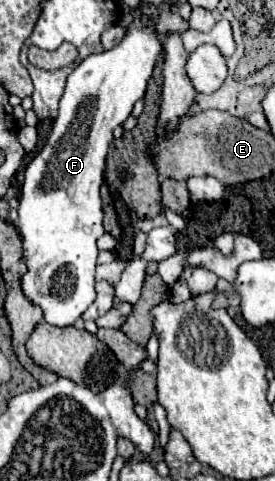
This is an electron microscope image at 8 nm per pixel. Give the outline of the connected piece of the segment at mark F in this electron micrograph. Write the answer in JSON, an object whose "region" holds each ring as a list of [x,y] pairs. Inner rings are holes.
{"region":[[[137,20],[127,28],[127,36],[113,50],[87,56],[67,78],[65,94],[59,102],[59,116],[53,124],[47,144],[31,160],[25,170],[25,182],[21,190],[19,222],[17,228],[23,236],[23,258],[27,272],[21,276],[25,296],[39,304],[45,322],[51,326],[71,326],[95,300],[95,264],[97,264],[97,238],[103,236],[103,208],[101,208],[101,182],[105,170],[105,158],[109,144],[113,142],[113,130],[125,122],[133,104],[145,96],[147,80],[153,74],[161,42],[153,30],[155,20]]]}

